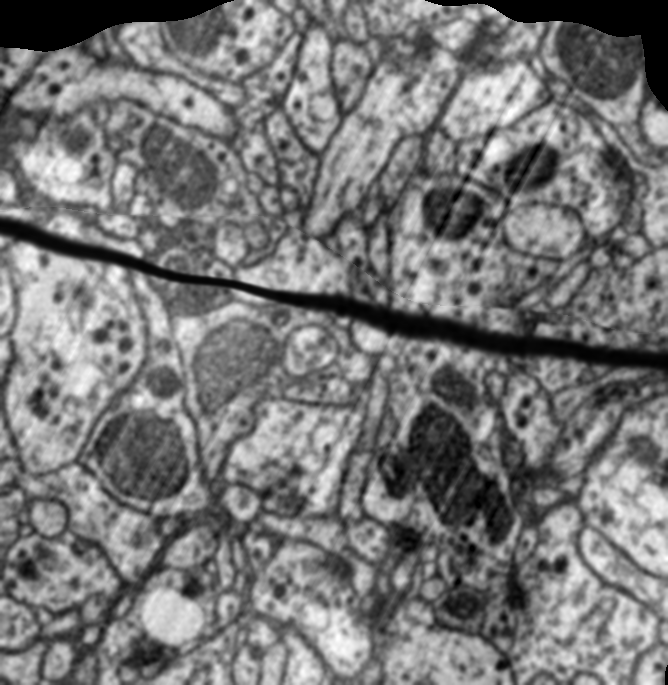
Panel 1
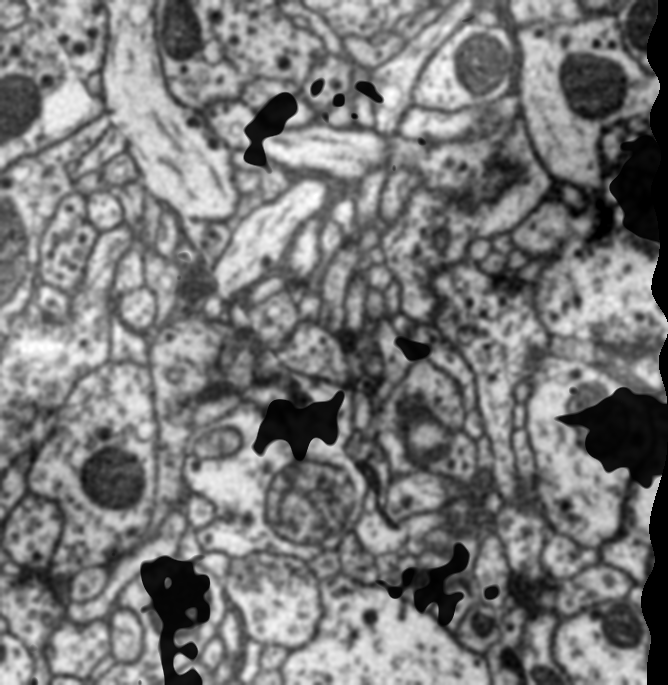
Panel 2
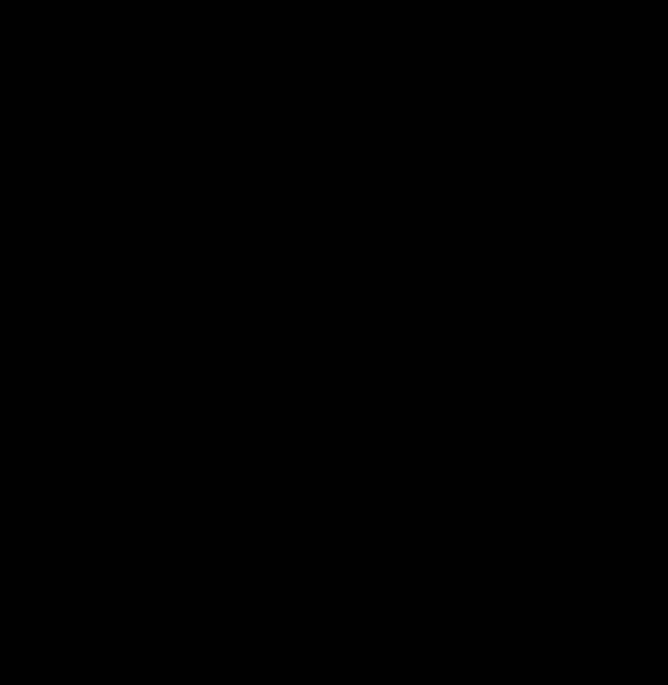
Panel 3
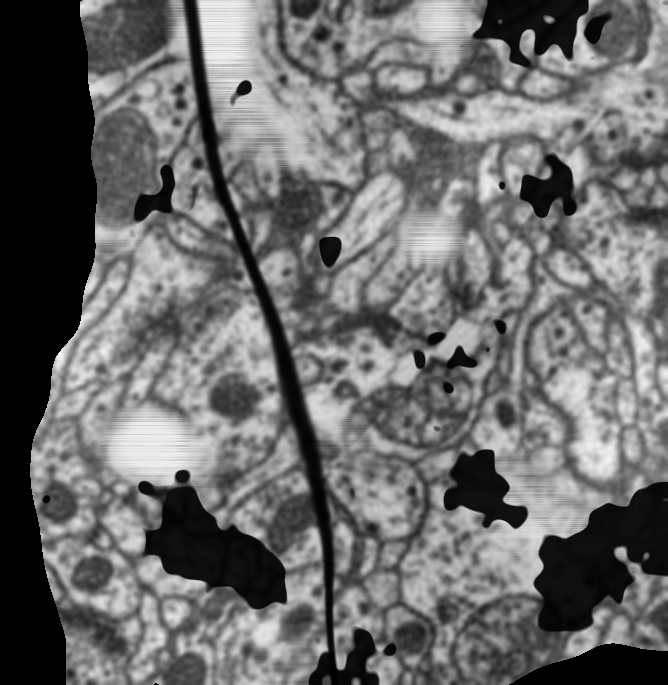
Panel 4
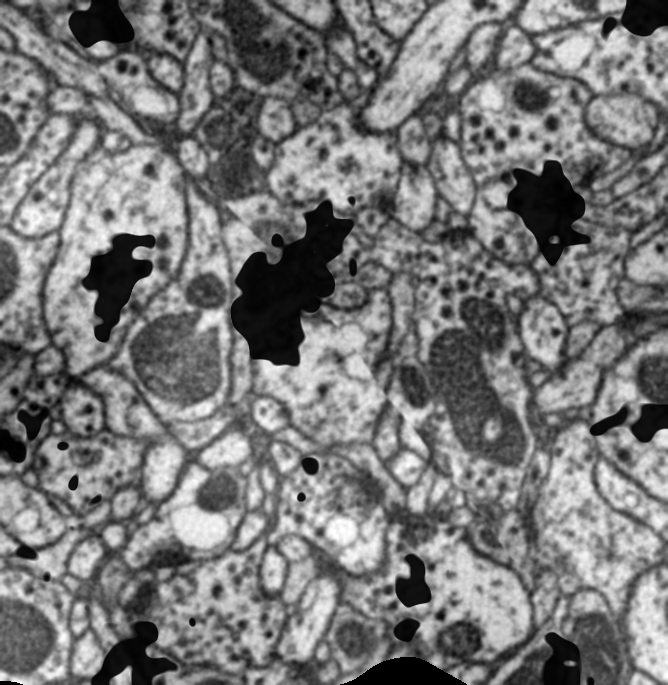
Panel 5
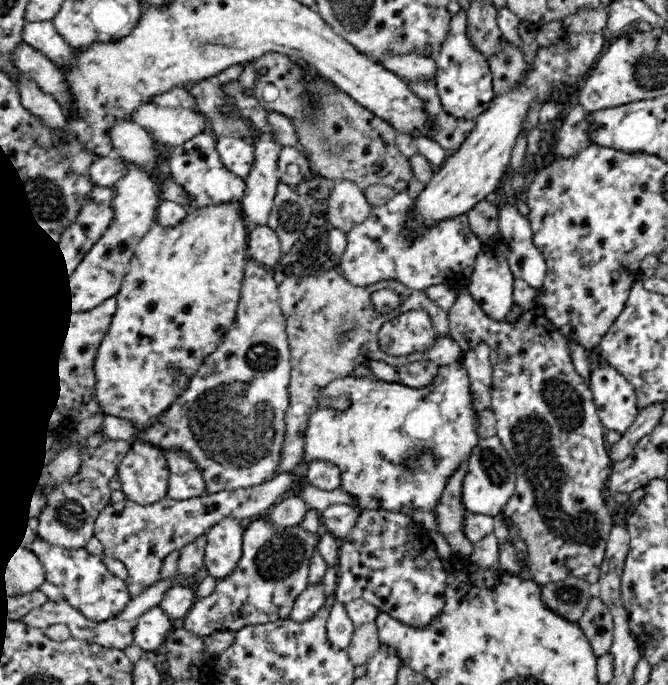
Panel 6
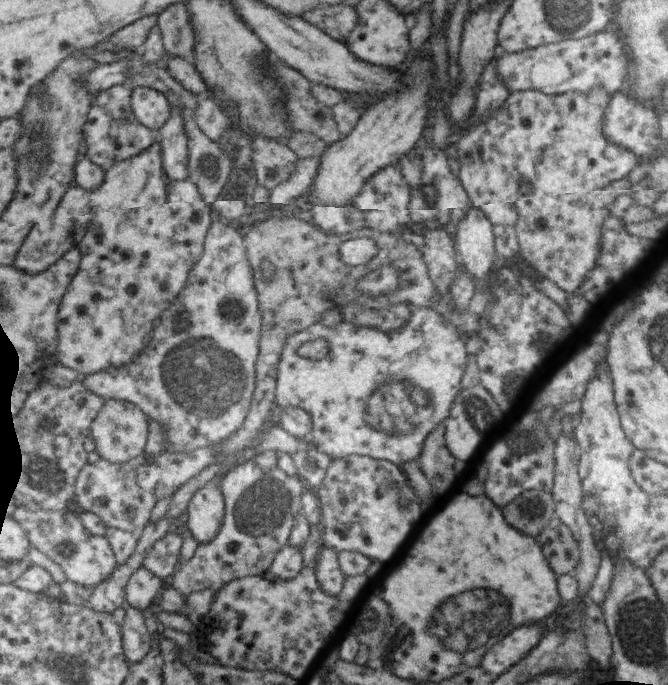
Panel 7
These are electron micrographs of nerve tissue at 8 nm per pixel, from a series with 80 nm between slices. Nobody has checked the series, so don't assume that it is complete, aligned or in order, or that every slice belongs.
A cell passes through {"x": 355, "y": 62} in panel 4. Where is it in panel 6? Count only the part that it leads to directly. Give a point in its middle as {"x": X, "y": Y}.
{"x": 384, "y": 3}

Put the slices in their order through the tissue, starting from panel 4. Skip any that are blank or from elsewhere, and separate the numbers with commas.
4, 2, 7, 6, 5, 1

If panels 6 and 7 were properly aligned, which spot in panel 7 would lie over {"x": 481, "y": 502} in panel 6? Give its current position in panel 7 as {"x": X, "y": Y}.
{"x": 464, "y": 448}

